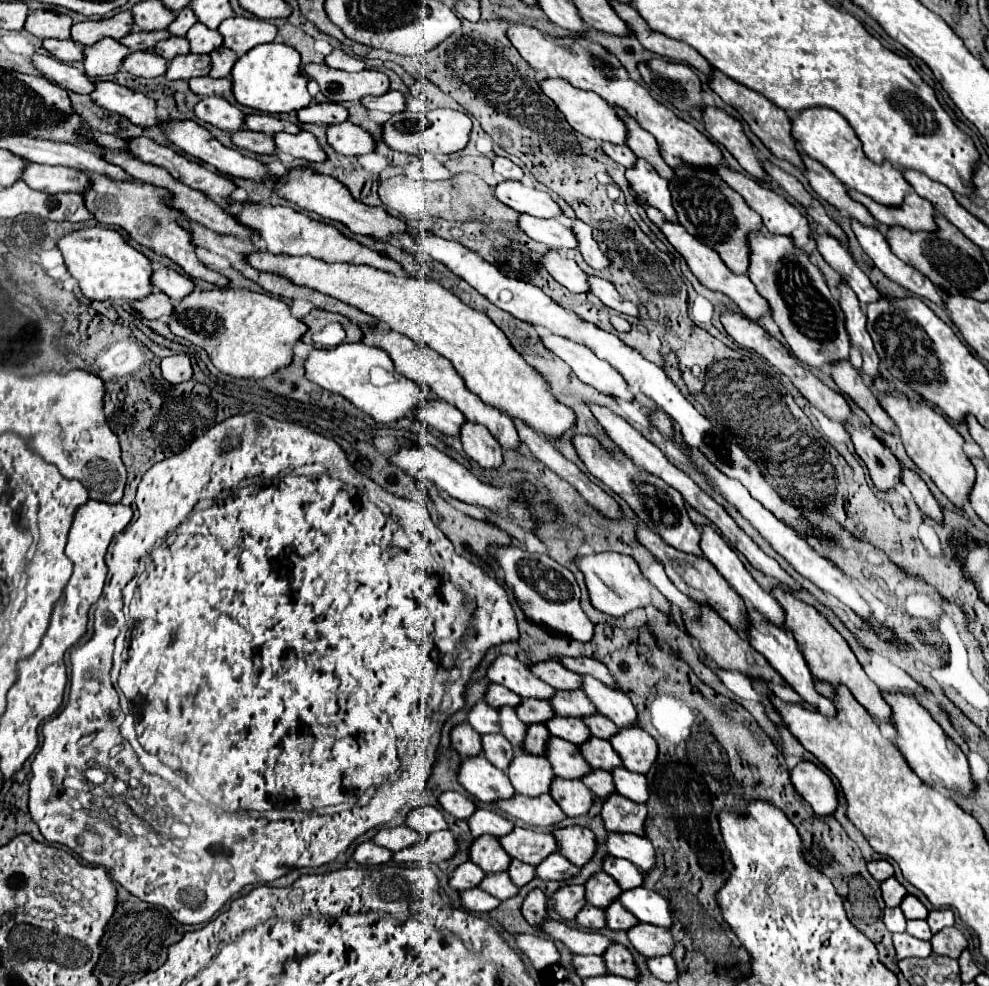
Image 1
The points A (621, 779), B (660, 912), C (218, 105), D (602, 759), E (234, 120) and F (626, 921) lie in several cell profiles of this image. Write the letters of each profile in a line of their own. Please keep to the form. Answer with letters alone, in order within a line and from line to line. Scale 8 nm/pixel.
A
B
C E
D
F

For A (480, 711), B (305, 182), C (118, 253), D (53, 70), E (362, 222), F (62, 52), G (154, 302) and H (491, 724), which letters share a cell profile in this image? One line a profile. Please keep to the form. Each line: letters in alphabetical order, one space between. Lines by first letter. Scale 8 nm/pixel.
A H
B E
C
D
F
G

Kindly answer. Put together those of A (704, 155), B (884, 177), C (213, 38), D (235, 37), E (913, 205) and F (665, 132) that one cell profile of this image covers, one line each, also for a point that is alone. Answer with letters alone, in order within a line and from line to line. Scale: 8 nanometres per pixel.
A F
B
C
D
E

